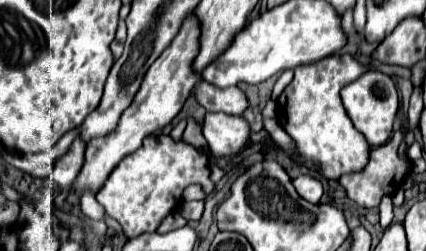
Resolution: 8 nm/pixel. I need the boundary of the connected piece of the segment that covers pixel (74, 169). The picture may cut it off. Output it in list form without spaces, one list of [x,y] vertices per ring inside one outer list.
[[[74,141],[70,151],[56,163],[54,173],[52,173],[52,181],[60,187],[60,189],[70,189],[80,173],[84,165],[84,143],[82,141]]]

